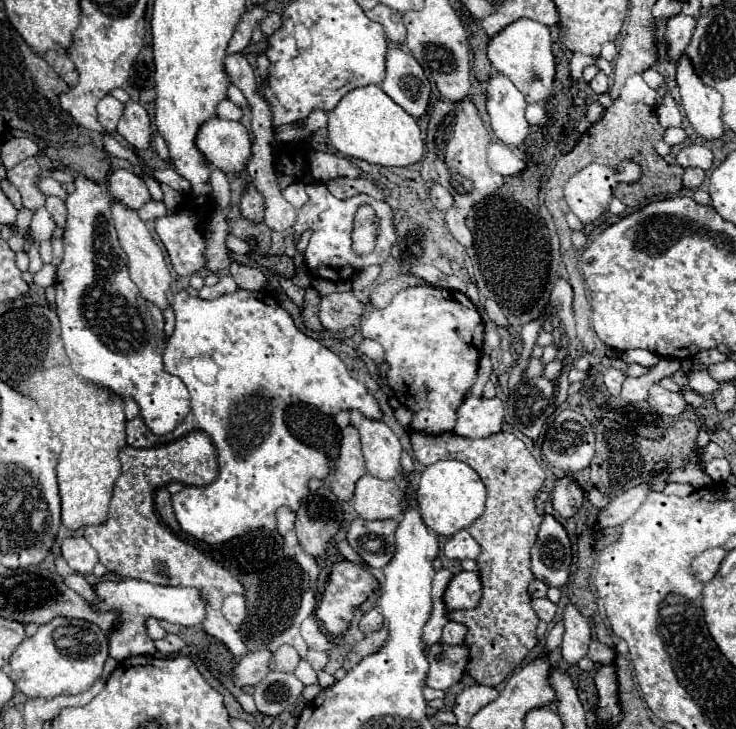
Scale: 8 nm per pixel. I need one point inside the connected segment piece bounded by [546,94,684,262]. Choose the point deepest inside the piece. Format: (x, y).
(626, 130)

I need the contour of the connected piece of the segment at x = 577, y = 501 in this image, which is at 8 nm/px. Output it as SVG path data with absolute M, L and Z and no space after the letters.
M564 476L564 478L556 480L552 504L564 518L574 516L578 512L578 508L582 506L582 502L584 502L584 496L572 476Z

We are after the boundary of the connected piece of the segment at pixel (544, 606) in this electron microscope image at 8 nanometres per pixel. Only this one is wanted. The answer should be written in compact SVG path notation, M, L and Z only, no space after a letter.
M534 598L534 600L532 600L532 608L534 608L534 612L538 614L540 620L550 622L550 620L554 618L558 606L556 606L554 602L550 602L548 598Z

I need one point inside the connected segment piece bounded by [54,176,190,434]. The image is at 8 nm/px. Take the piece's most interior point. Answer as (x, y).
(111, 344)

